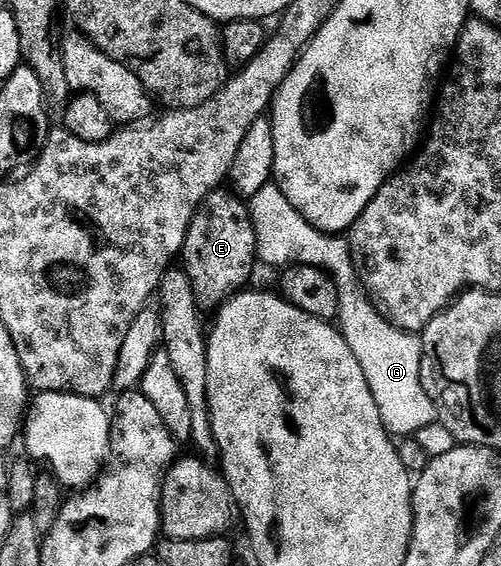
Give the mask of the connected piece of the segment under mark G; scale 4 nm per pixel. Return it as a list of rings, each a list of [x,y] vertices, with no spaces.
[[[276,183],[262,187],[256,195],[248,198],[247,204],[255,227],[260,264],[262,261],[265,265],[280,267],[310,265],[328,271],[337,282],[341,304],[339,328],[355,359],[359,359],[363,375],[367,375],[371,395],[375,395],[375,407],[379,407],[379,415],[390,434],[404,439],[434,424],[438,420],[437,408],[421,382],[421,338],[398,329],[386,317],[382,317],[380,310],[363,292],[353,267],[348,240],[323,233],[309,224],[309,220],[297,212],[295,206],[283,195],[281,186]]]

